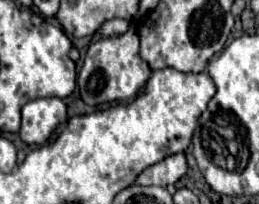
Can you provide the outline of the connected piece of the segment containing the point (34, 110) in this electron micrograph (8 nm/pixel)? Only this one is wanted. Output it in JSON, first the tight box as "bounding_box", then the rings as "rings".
{"bounding_box":[20,97,66,145],"rings":[[[58,97],[34,99],[22,107],[20,139],[26,145],[44,145],[52,131],[66,121],[66,105]]]}

